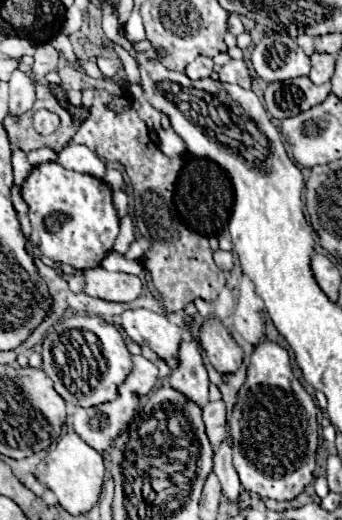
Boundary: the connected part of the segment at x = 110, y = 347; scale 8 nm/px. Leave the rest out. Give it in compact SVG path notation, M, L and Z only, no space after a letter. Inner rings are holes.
M76 315L60 321L44 339L44 373L54 381L58 395L72 405L94 407L114 401L118 387L132 371L132 355L124 345L120 331L102 317Z

